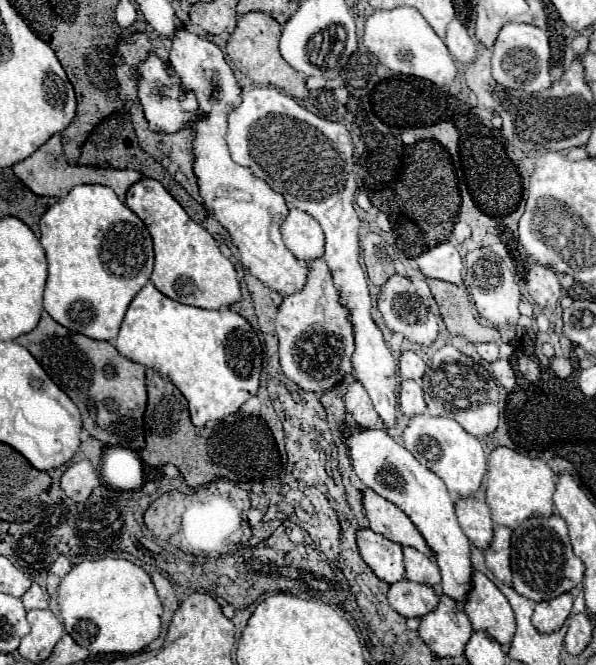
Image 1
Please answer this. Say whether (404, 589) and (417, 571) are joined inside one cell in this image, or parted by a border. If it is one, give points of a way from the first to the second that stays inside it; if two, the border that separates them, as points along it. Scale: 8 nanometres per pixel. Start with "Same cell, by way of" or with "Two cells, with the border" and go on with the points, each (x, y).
Two cells, with the border (405, 578), (407, 578), (407, 580), (411, 580), (411, 582), (418, 582), (419, 584), (426, 584), (427, 586), (437, 588)

